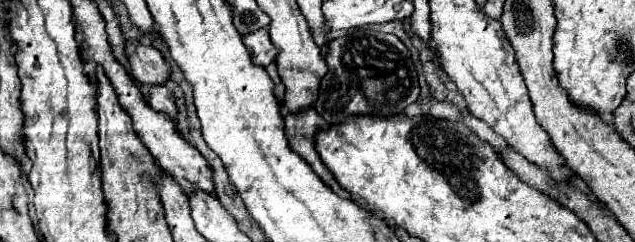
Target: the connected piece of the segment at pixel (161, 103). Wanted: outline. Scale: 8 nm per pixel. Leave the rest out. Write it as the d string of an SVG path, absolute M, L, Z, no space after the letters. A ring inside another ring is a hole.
M152 85L148 103L152 109L160 113L168 113L170 119L176 119L176 105L174 105L174 95L166 85Z

